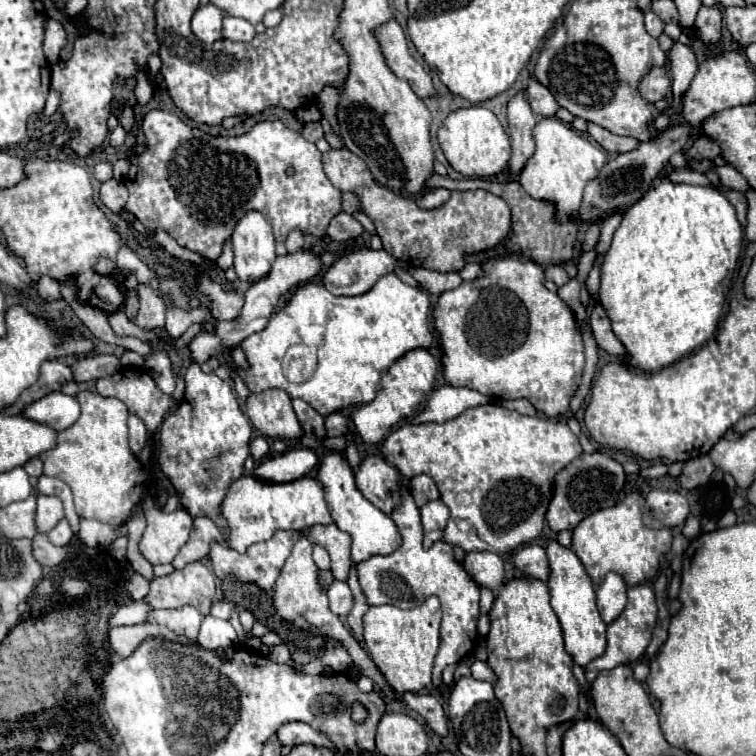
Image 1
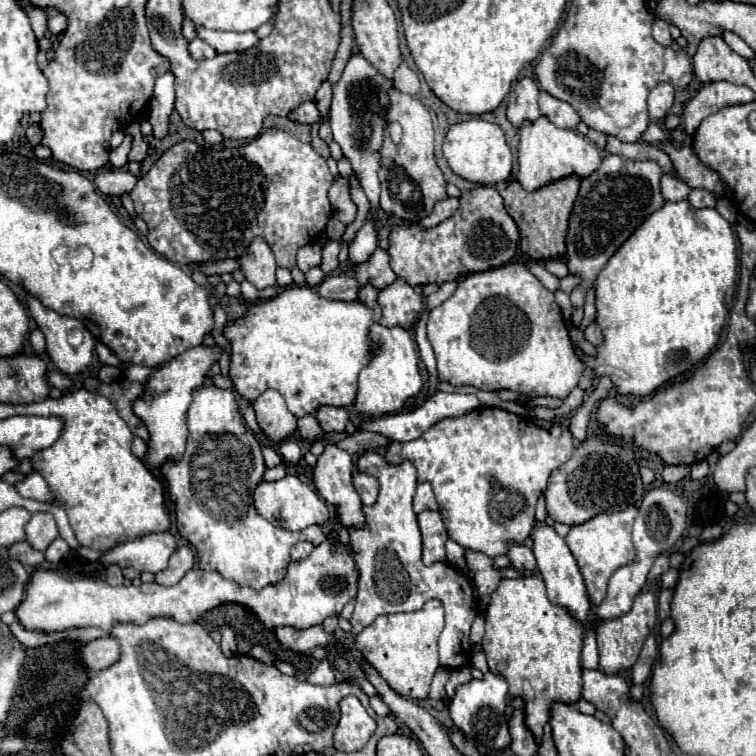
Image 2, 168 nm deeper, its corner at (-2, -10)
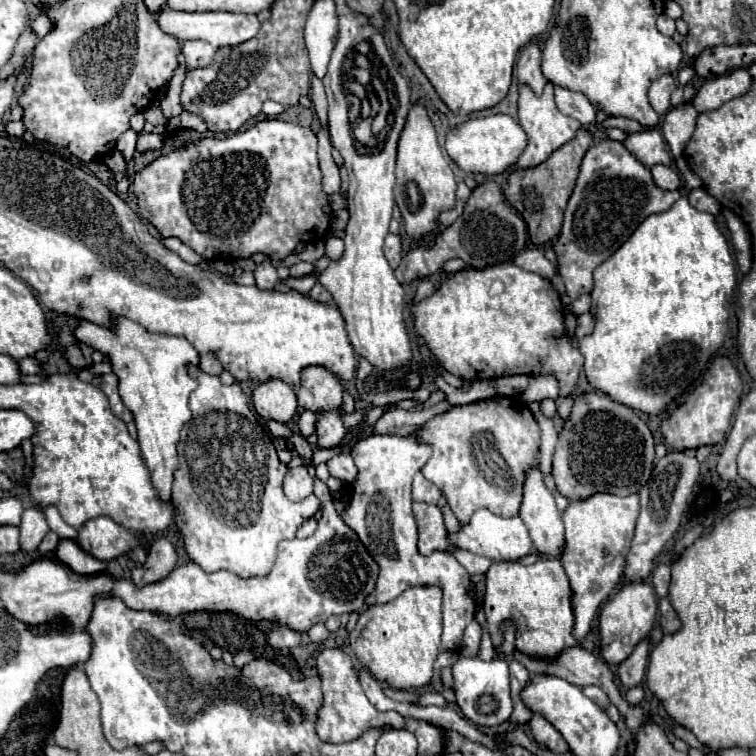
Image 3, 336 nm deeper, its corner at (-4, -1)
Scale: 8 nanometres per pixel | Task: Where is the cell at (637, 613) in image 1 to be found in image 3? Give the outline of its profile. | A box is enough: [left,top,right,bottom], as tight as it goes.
[599,582,657,664]

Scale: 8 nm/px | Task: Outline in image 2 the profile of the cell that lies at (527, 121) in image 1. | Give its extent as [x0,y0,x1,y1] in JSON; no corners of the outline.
[507,77,541,127]

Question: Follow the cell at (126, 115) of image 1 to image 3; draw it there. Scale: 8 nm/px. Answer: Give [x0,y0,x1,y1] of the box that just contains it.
[137,132,163,152]

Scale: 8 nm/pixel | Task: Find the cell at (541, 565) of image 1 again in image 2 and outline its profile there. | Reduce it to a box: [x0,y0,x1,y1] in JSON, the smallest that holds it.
[505,541,535,573]

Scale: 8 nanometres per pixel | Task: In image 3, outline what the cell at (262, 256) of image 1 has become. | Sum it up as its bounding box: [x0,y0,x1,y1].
[255,258,279,290]

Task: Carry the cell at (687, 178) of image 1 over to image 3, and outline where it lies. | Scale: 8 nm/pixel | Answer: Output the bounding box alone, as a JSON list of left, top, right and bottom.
[651,166,681,190]

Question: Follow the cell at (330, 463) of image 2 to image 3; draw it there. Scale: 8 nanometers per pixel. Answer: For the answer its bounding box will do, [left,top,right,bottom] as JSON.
[317,410,347,448]

